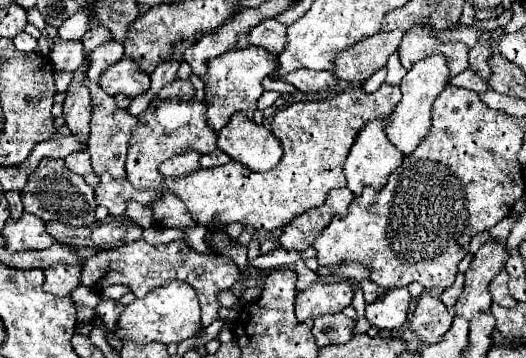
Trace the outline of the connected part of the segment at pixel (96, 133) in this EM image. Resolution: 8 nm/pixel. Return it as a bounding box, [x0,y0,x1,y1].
[85,79,137,179]

